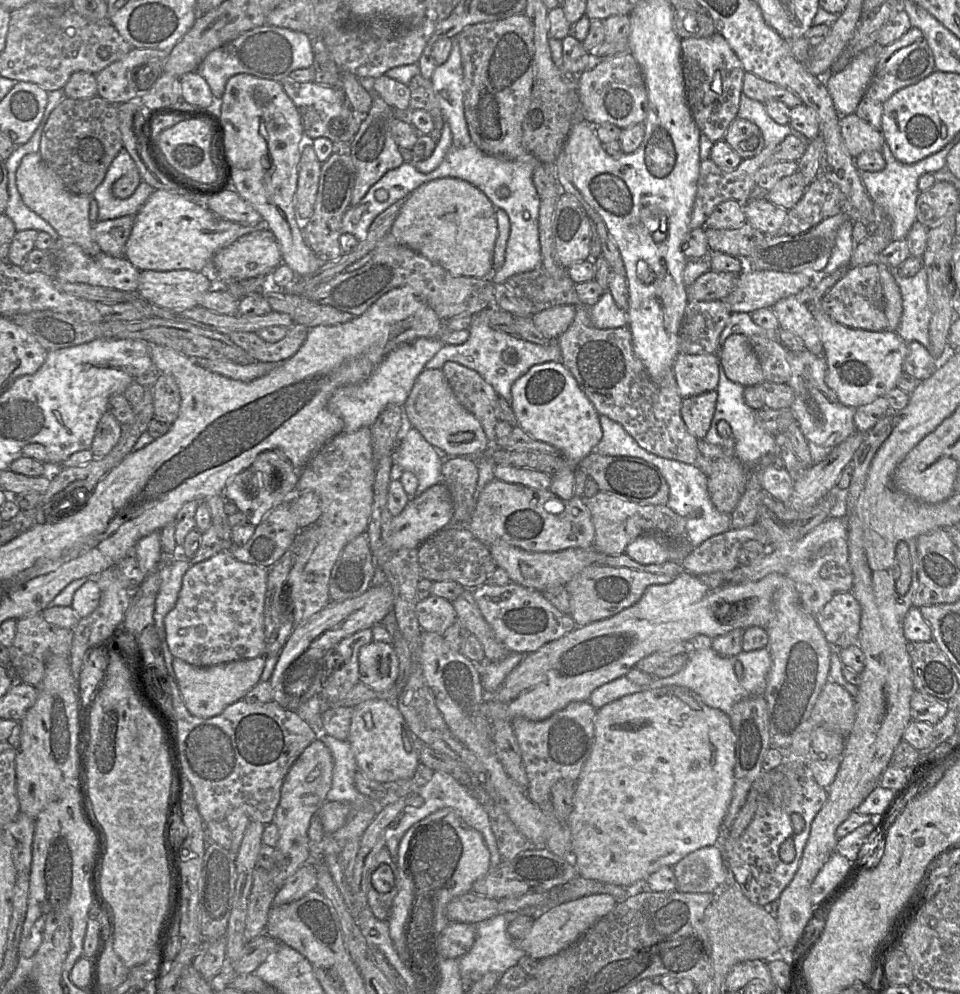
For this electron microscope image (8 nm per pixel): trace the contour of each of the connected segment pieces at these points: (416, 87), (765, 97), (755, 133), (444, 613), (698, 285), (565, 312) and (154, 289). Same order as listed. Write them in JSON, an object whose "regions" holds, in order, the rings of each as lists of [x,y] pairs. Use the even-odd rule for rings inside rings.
{"regions":[[[[419,73],[411,79],[408,87],[410,90],[410,109],[427,111],[433,118],[434,129],[442,130],[445,118],[435,96],[432,82]]],[[[750,72],[744,73],[742,93],[763,104],[771,100],[781,101],[789,108],[803,104],[791,90],[768,82]]],[[[739,117],[730,123],[723,139],[742,159],[756,156],[765,147],[759,127]]],[[[435,595],[417,601],[415,611],[422,631],[434,632],[442,636],[457,621],[452,602]]],[[[710,269],[687,287],[689,301],[724,300],[735,289],[738,275]]],[[[560,305],[531,315],[536,328],[549,340],[556,340],[572,323],[575,305]]],[[[140,271],[136,294],[157,307],[173,310],[187,310],[199,306],[201,297],[210,290],[211,281],[200,271]]]]}

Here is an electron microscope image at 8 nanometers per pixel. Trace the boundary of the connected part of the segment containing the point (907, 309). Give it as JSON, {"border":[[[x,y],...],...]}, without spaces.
{"border":[[[922,267],[912,277],[902,277],[897,269],[891,270],[900,288],[903,306],[895,332],[906,342],[917,341],[929,351],[931,311],[928,305],[926,269]]]}

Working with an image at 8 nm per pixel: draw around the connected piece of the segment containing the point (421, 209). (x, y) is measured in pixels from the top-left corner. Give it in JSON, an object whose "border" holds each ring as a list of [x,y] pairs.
{"border":[[[439,178],[416,188],[403,202],[389,231],[403,246],[440,265],[453,276],[490,278],[498,236],[496,207],[471,183]]]}

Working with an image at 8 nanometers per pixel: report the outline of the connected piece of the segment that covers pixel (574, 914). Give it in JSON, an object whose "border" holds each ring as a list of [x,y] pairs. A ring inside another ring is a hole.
{"border":[[[594,894],[564,902],[544,911],[528,934],[522,939],[513,939],[513,944],[536,961],[555,955],[575,943],[600,918],[611,912],[616,904],[617,901],[609,894]]]}

